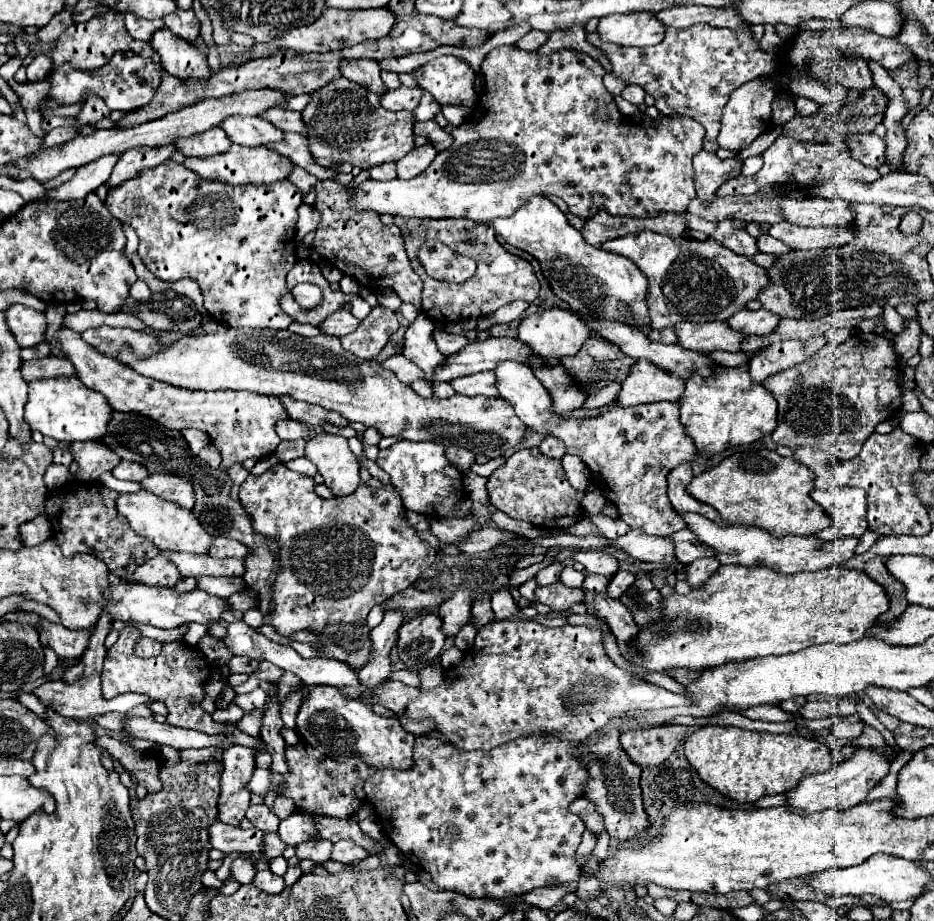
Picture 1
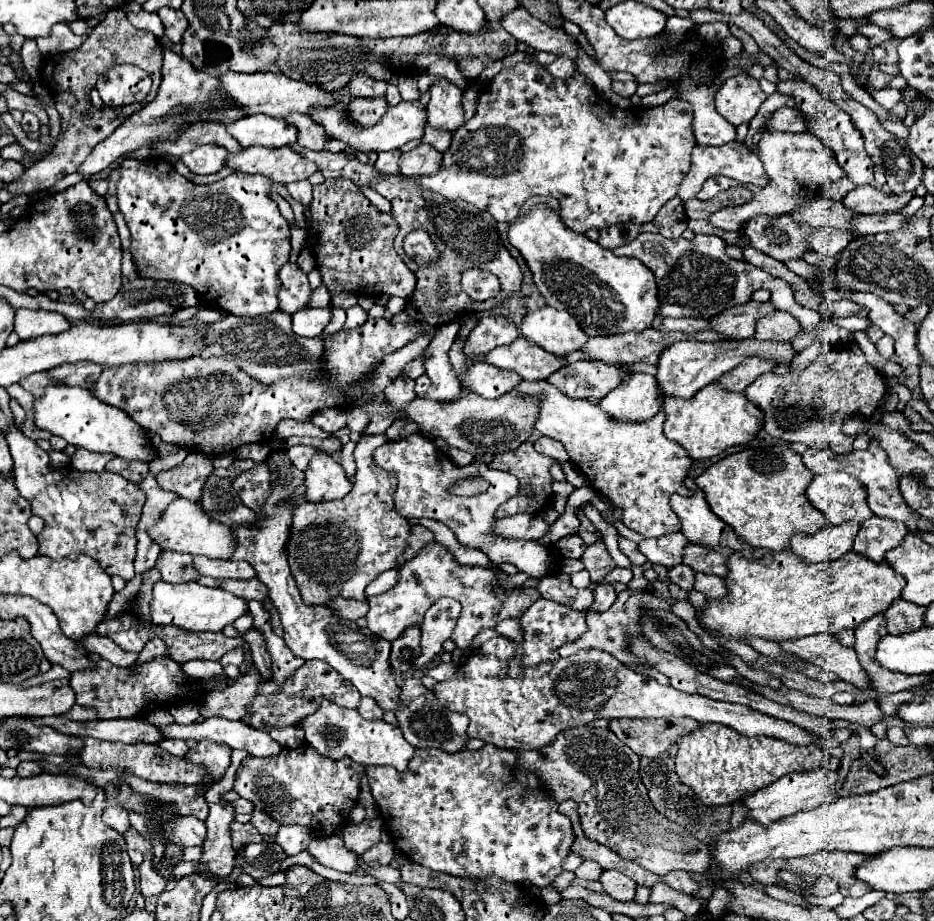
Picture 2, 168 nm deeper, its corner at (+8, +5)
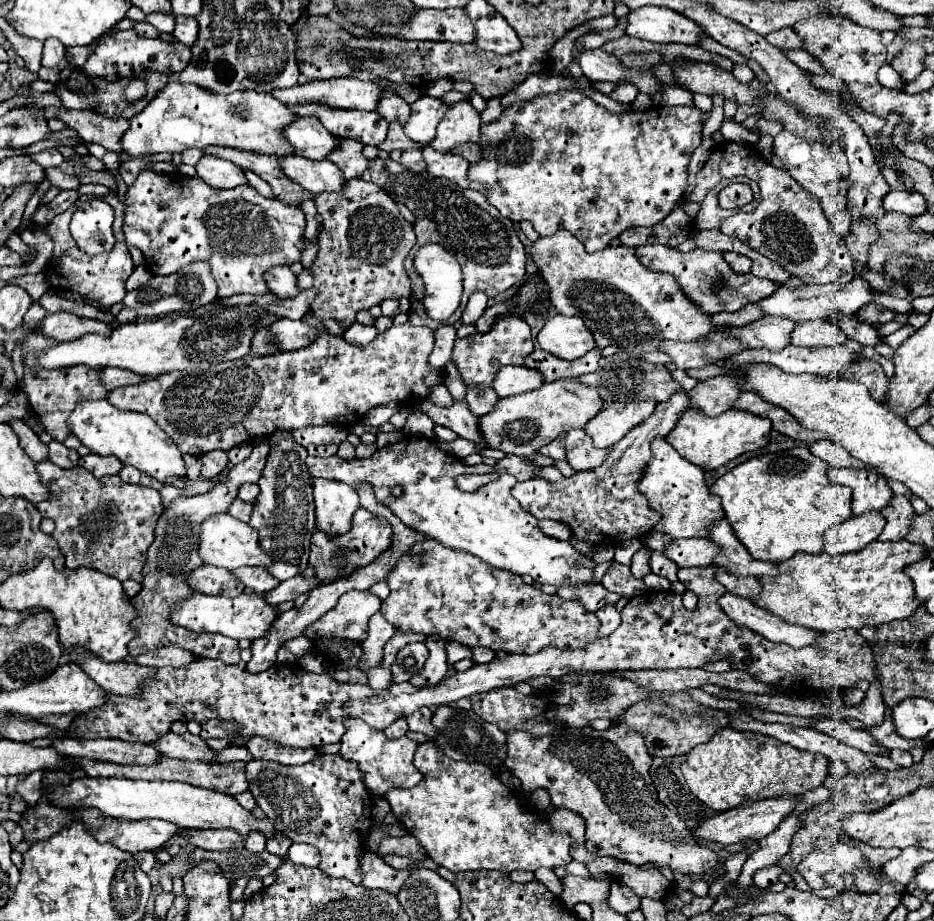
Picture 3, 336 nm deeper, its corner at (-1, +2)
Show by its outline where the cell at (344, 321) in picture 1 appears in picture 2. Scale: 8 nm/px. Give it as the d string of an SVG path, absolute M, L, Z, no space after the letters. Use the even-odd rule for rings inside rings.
M306 308L292 314L292 332L304 338L316 338L322 334L326 324L330 322L332 310L328 308Z

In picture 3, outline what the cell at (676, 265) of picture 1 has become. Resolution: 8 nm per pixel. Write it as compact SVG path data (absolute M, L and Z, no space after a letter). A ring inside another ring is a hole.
M645 245L635 249L637 259L649 267L651 271L663 271L671 273L675 281L681 285L683 293L705 313L713 315L719 311L739 311L749 303L759 303L761 299L775 293L777 285L769 279L755 277L751 273L735 273L729 263L723 259L721 251L705 251L705 249L693 249L689 253L683 253L675 247L667 245Z

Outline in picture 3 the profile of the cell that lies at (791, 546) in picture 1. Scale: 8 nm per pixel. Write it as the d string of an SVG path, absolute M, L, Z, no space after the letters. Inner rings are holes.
M863 513L859 517L851 517L827 531L825 551L831 555L859 551L879 537L883 525L885 519L881 517L881 513Z

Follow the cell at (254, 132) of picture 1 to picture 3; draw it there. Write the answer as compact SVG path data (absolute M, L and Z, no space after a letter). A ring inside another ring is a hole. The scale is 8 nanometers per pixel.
M317 117L295 119L283 129L283 137L287 137L291 143L295 155L305 155L309 159L325 159L325 155L339 143L339 137L329 133L321 121L317 121Z

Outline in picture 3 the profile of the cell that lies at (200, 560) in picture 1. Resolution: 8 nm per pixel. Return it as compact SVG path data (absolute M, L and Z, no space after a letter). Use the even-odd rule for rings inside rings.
M241 567L241 569L235 569L233 575L249 589L253 589L255 593L263 595L267 591L271 591L273 587L279 585L279 581L275 577L271 577L267 573L265 567Z

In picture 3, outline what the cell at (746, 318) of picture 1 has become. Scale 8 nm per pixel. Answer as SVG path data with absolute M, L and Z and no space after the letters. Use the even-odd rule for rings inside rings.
M801 321L791 333L791 343L797 347L825 347L841 345L845 333L831 321Z

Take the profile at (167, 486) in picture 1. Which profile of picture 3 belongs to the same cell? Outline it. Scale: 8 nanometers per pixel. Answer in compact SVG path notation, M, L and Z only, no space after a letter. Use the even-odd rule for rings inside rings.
M211 451L203 455L203 467L201 467L201 477L205 481L213 481L225 467L227 467L229 459L225 451Z

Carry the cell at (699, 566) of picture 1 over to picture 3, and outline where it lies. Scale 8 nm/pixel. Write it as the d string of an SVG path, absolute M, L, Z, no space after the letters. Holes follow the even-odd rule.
M727 591L719 597L717 603L721 605L721 609L725 611L725 615L731 621L763 635L765 639L769 639L773 643L785 643L793 649L801 649L801 647L817 643L817 637L819 637L817 631L785 623L777 615L755 607L751 603L751 599L747 599L747 597L733 595Z

